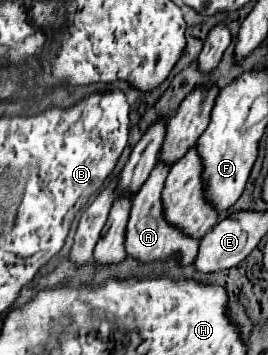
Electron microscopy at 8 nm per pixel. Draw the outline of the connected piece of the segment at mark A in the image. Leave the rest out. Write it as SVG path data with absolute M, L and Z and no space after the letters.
M158 160L150 178L144 182L144 186L140 188L140 192L136 194L134 204L132 204L130 220L128 220L128 226L126 226L126 252L134 258L140 258L142 262L168 258L170 254L176 252L176 254L180 254L182 264L188 264L198 254L200 240L198 238L188 238L188 234L184 234L184 230L176 230L176 228L168 226L168 220L164 218L164 208L160 206L160 190L164 190L164 178L168 176L170 168L172 166Z

